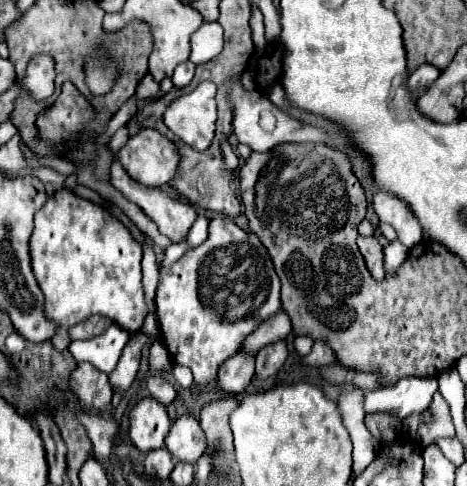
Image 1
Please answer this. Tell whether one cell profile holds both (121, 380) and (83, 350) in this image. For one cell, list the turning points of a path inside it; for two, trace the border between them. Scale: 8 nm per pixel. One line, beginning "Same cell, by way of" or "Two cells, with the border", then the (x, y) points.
Two cells, with the border (108, 374), (111, 373), (111, 371), (115, 370), (115, 367), (119, 362), (122, 350), (125, 348), (125, 345), (130, 341), (130, 338), (132, 336)

